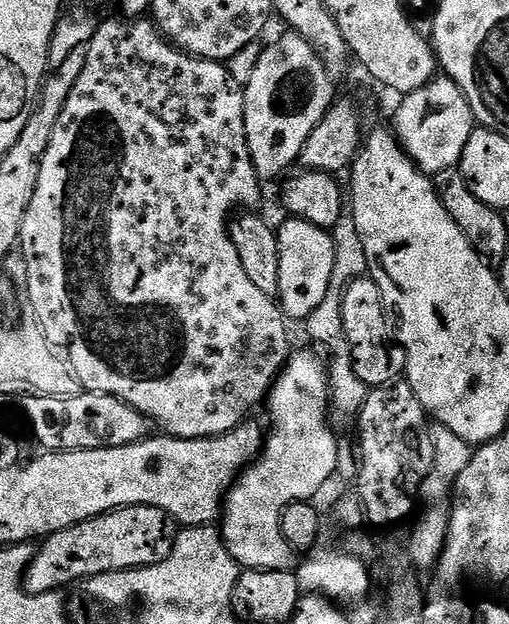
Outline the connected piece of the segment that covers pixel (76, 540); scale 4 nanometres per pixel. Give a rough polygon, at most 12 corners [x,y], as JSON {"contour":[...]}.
{"contour":[[118,507],[37,544],[30,595],[169,557],[179,524]]}

